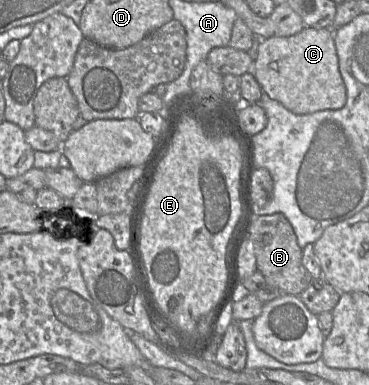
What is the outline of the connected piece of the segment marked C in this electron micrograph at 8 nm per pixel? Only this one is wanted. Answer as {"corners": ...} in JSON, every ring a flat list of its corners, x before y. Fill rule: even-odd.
{"corners":[[304,27,292,36,263,39,254,60,254,77,271,99,295,114,338,110,347,100,332,28]]}

